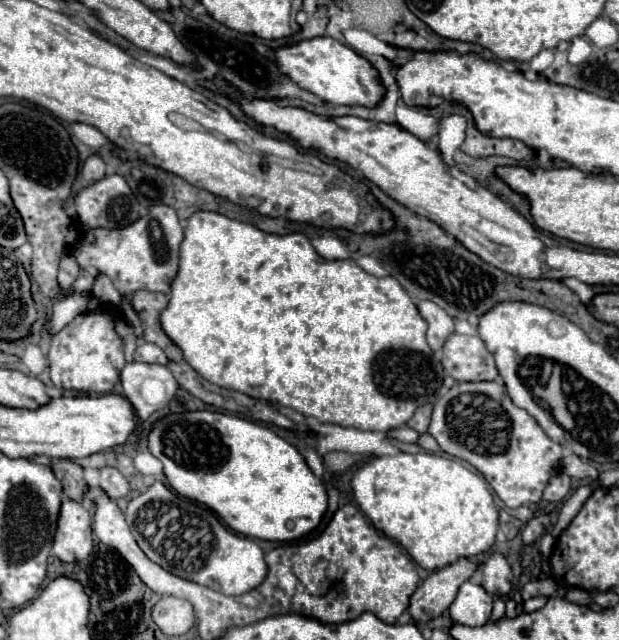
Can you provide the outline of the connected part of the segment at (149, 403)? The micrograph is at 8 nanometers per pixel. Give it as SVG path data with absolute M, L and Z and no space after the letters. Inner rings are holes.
M131 362L121 372L121 384L125 396L143 420L165 408L179 390L171 370L161 364Z

